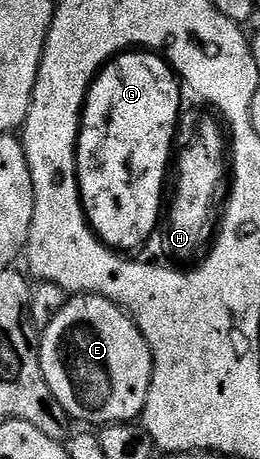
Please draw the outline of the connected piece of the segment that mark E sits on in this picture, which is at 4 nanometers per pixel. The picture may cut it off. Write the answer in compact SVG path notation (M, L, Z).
M95 294L73 295L68 304L62 306L58 318L42 330L40 365L46 386L50 386L54 398L73 421L85 420L88 426L107 426L136 422L143 417L152 377L152 351L139 326L113 300Z

